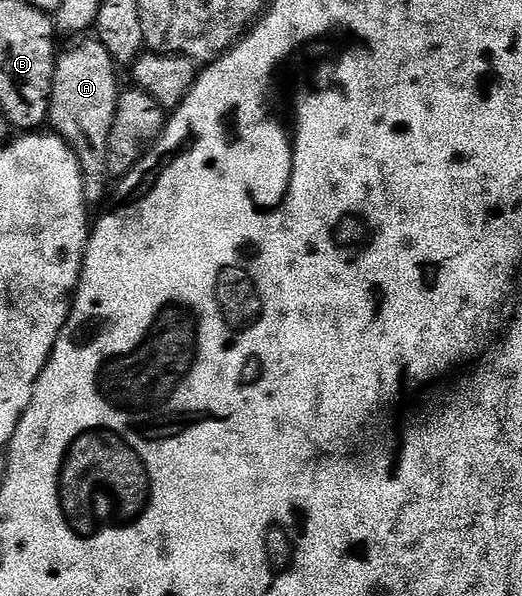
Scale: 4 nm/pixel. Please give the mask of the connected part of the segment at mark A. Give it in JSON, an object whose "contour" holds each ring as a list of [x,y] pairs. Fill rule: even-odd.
{"contour":[[[81,39],[57,58],[53,76],[53,95],[49,104],[48,128],[63,138],[75,151],[85,176],[86,202],[94,203],[105,193],[107,182],[107,143],[111,123],[117,110],[117,73],[119,66],[113,62],[107,47],[96,39]]]}

